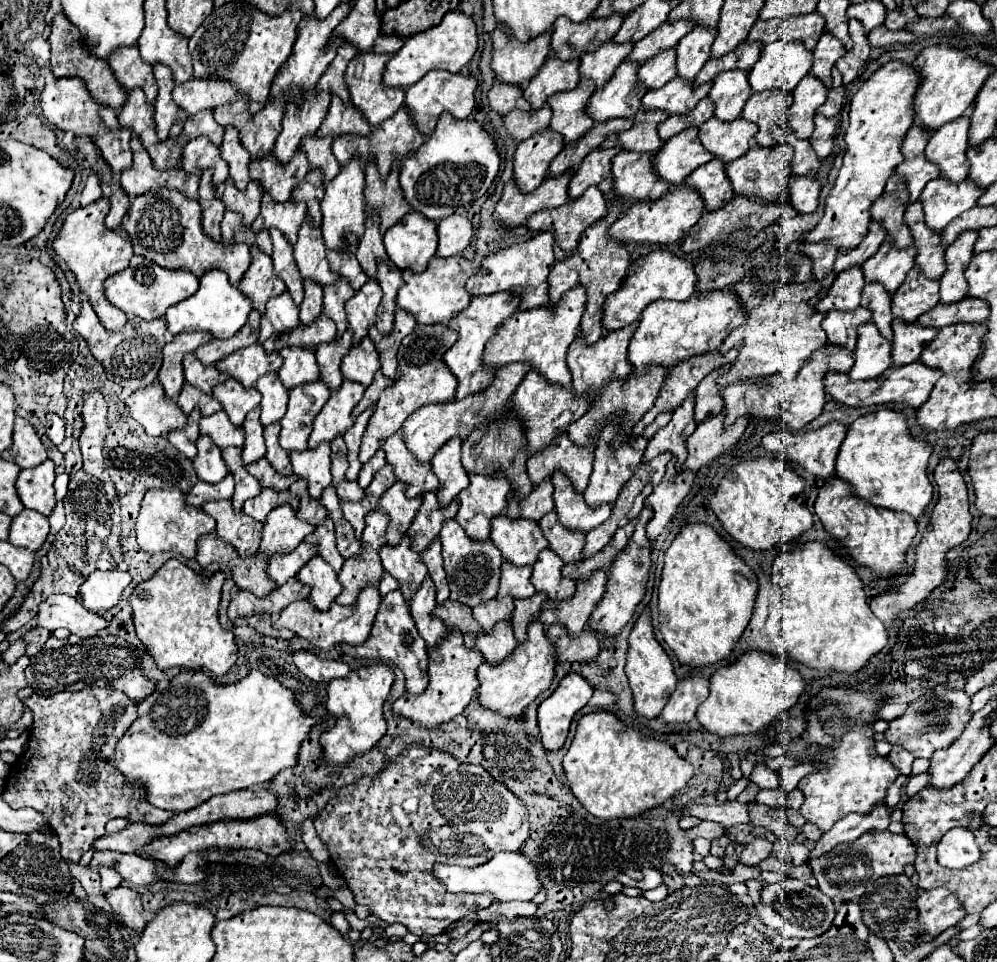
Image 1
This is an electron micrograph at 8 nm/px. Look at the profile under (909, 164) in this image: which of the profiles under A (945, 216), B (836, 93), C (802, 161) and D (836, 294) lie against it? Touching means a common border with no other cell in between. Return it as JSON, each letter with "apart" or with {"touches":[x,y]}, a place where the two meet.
{"A":{"touches":[925,185]},"B":"apart","C":"apart","D":"apart"}

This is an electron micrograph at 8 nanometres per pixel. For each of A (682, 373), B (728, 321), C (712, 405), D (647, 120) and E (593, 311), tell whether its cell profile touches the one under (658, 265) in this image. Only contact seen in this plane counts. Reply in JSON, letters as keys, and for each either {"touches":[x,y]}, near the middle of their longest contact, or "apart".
{"A":"apart","B":{"touches":[663,300]},"C":"apart","D":"apart","E":{"touches":[609,295]}}

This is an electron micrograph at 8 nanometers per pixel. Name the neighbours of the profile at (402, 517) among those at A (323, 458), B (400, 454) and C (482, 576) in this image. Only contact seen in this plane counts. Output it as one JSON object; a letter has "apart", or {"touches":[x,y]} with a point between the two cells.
{"A":"apart","B":{"touches":[404,491]},"C":"apart"}

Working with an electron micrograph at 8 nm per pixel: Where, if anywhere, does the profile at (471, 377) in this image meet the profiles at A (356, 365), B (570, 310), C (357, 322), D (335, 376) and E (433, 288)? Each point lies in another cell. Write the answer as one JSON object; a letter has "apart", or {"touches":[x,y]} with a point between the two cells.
{"A":"apart","B":{"touches":[490,341]},"C":"apart","D":"apart","E":{"touches":[461,310]}}

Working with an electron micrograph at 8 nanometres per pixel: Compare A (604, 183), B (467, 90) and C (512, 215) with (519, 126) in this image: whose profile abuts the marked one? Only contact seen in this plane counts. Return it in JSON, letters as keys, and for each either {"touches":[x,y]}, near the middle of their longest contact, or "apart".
{"A":"apart","B":"apart","C":"apart"}

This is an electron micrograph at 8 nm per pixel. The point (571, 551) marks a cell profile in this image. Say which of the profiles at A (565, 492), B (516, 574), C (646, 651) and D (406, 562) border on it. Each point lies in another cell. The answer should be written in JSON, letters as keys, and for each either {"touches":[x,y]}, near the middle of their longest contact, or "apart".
{"A":{"touches":[565,527]},"B":"apart","C":"apart","D":"apart"}

